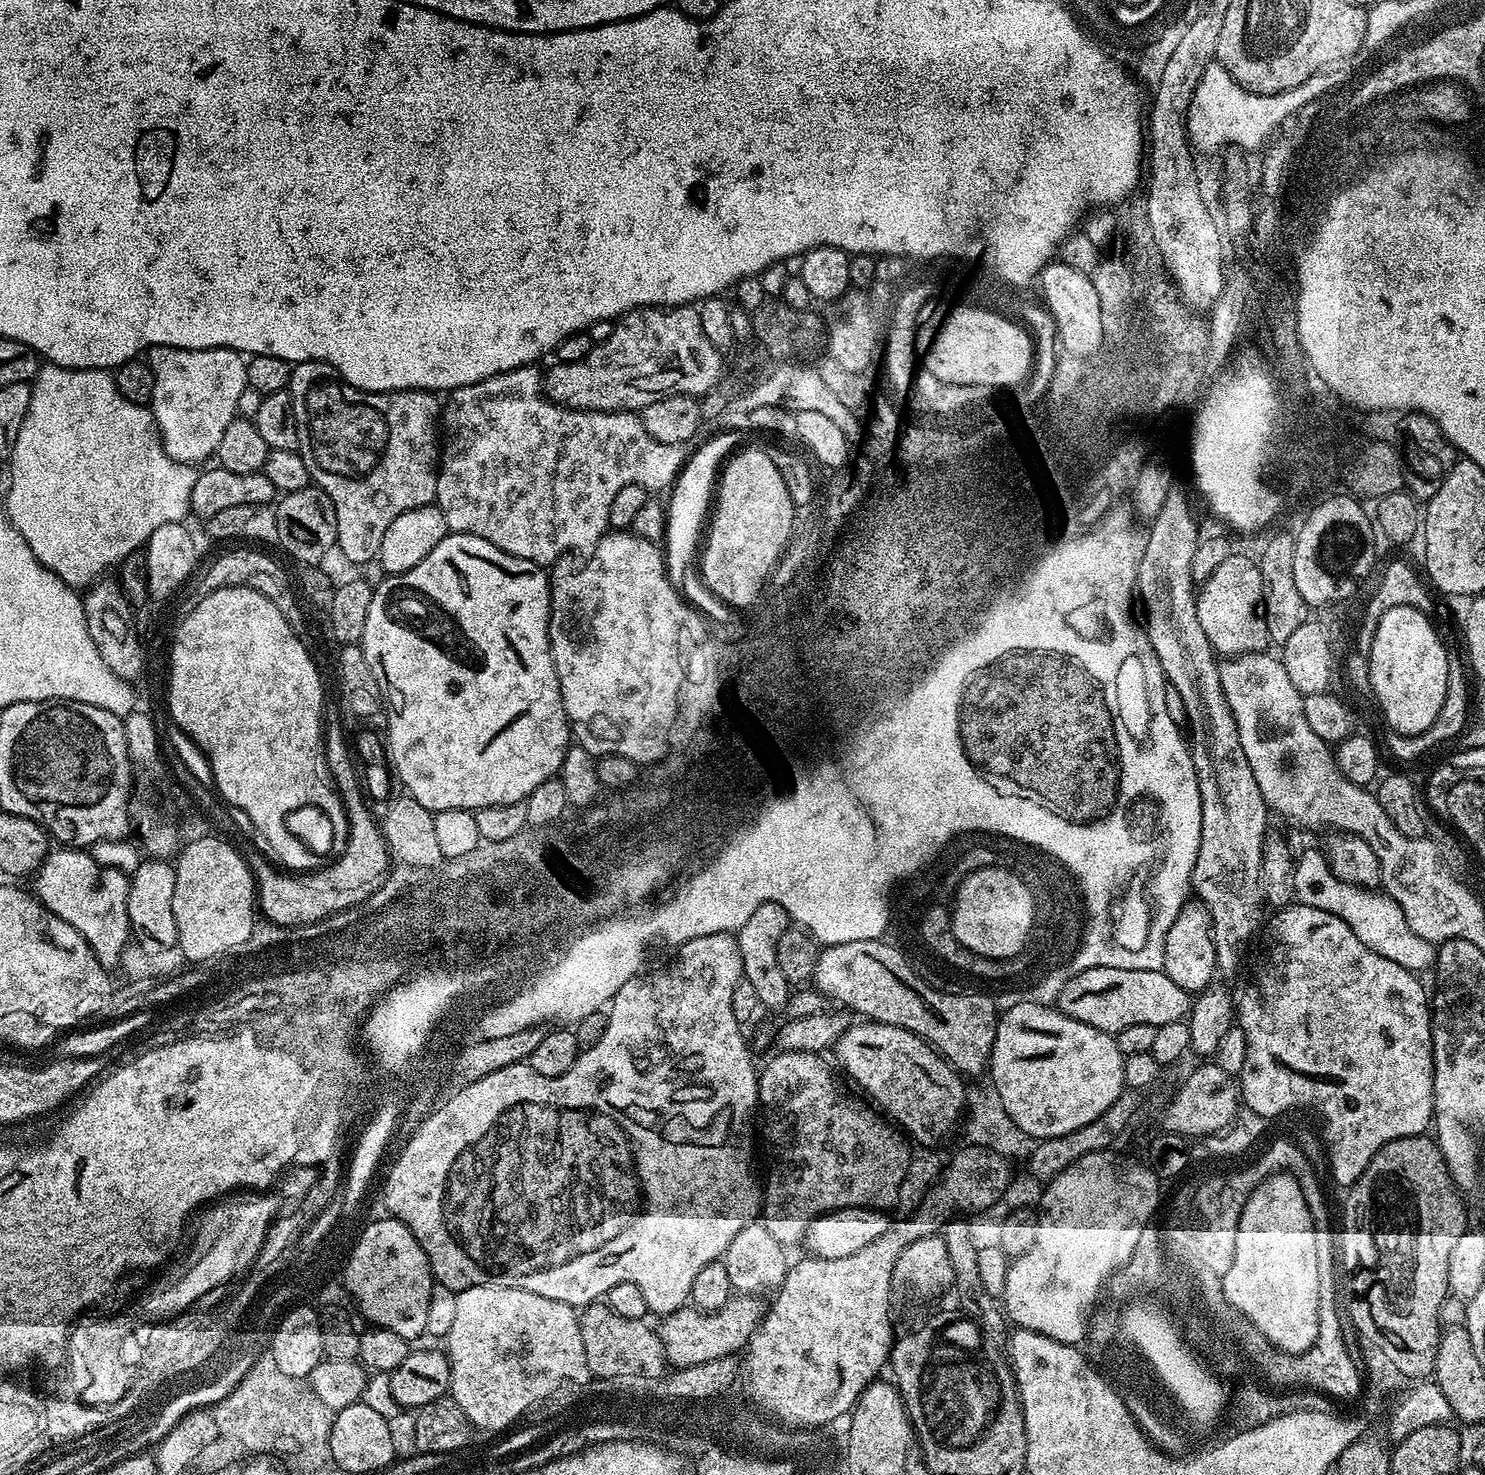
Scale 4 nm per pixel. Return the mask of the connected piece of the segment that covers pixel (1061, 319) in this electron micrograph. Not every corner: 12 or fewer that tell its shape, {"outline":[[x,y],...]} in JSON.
{"outline":[[1053,262],[1041,270],[1056,338],[1078,355],[1101,343],[1091,275]]}

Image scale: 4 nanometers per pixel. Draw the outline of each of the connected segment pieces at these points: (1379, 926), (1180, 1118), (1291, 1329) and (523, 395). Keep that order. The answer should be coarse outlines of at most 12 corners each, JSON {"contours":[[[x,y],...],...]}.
{"contours":[[[1323,851],[1299,853],[1299,903],[1338,914],[1382,958],[1417,974],[1437,945],[1383,891],[1339,880]],[[1215,1062],[1184,1080],[1164,1132],[1215,1137],[1242,1107],[1239,1083]],[[1300,1183],[1248,1195],[1225,1298],[1278,1351],[1314,1346],[1316,1231]],[[535,367],[442,404],[452,532],[549,566],[682,444],[544,395]]]}

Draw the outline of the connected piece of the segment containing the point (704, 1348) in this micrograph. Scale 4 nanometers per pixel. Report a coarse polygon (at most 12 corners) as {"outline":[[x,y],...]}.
{"outline":[[736,1294],[717,1312],[663,1317],[665,1361],[698,1367],[747,1349],[765,1309]]}

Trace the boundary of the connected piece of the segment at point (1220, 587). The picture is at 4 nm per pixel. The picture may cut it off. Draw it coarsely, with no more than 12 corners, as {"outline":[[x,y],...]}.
{"outline":[[1233,554],[1196,593],[1212,651],[1269,647],[1259,563]]}

